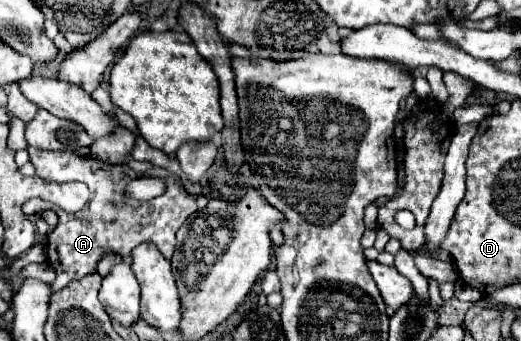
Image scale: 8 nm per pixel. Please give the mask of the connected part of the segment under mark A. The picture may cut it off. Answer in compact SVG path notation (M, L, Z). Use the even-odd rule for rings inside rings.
M28 148L30 162L36 166L36 174L48 182L68 182L68 180L80 180L88 184L90 188L90 202L76 214L66 214L62 208L44 202L42 198L28 200L24 204L26 210L34 208L48 208L58 214L58 226L46 236L46 252L48 252L48 264L56 272L56 280L50 284L52 292L58 292L64 288L70 280L82 278L90 272L96 272L98 262L106 254L118 254L118 256L130 256L132 250L142 242L152 242L156 248L166 256L172 258L174 244L176 244L176 232L186 222L190 214L198 210L196 200L180 190L180 186L174 182L174 176L170 174L170 180L166 180L166 190L158 198L152 198L148 202L134 200L126 196L126 186L132 178L136 178L136 172L130 170L124 164L106 164L102 160L96 160L92 156L76 156L74 152L48 152L38 148Z

